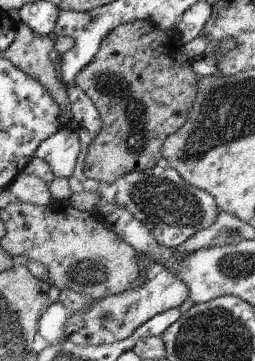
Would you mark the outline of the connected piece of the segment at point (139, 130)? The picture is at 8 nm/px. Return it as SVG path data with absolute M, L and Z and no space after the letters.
M182 16L176 20L172 31L164 31L148 20L121 24L103 40L96 54L96 60L92 59L92 64L88 63L88 68L80 72L80 80L76 80L75 84L78 84L77 86L84 90L90 100L93 100L102 118L102 128L88 147L85 158L84 174L88 179L112 184L114 180L130 172L154 168L163 156L163 144L168 136L187 122L196 98L200 77L191 67L192 60L183 54L184 44L181 38L174 33L180 20Z

